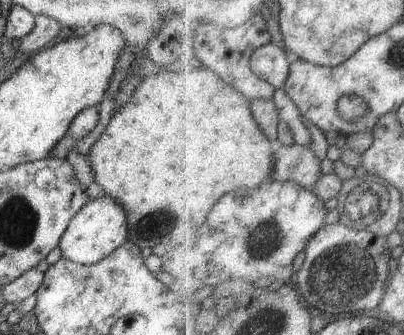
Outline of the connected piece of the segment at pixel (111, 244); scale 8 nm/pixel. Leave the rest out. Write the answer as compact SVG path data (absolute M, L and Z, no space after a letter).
M112 196L89 198L70 220L59 239L62 256L80 265L95 264L128 241L128 222L123 205Z

